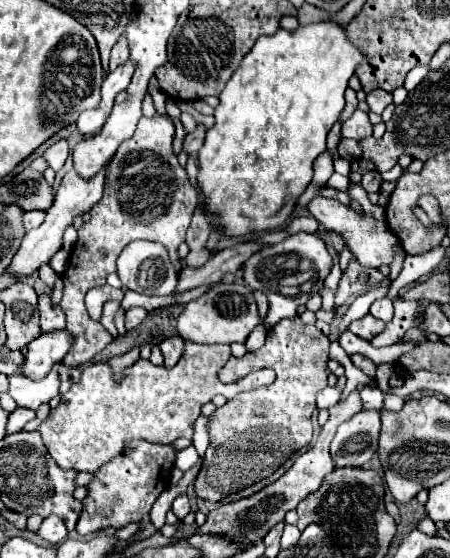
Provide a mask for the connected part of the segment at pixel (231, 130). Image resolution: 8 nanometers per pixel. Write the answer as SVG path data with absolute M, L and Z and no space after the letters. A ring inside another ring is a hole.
M335 22L299 26L295 32L279 28L273 36L257 38L255 46L221 92L221 104L215 108L215 124L207 130L205 144L197 154L197 186L203 196L203 212L211 224L227 236L243 236L285 226L299 196L311 184L313 162L325 152L327 132L345 106L347 82L363 62L365 56L361 50L347 40L345 30Z

